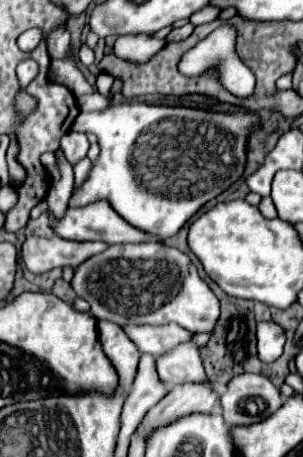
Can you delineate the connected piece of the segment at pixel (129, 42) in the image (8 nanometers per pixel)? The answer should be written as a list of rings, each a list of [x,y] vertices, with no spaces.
[[[135,35],[135,37],[119,37],[117,39],[117,45],[113,47],[113,53],[119,57],[119,59],[125,59],[125,61],[135,61],[135,63],[145,63],[149,61],[157,51],[159,47],[163,47],[167,41],[163,39],[155,39],[155,37],[147,37],[147,35]]]

